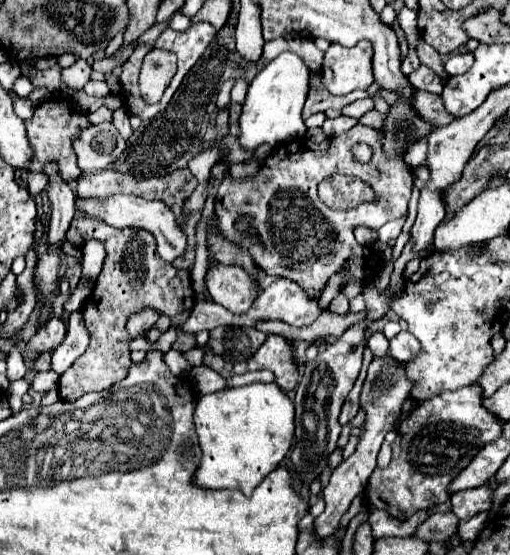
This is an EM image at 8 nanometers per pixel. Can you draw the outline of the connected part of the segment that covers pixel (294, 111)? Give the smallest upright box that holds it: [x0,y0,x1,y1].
[239,51,309,151]

